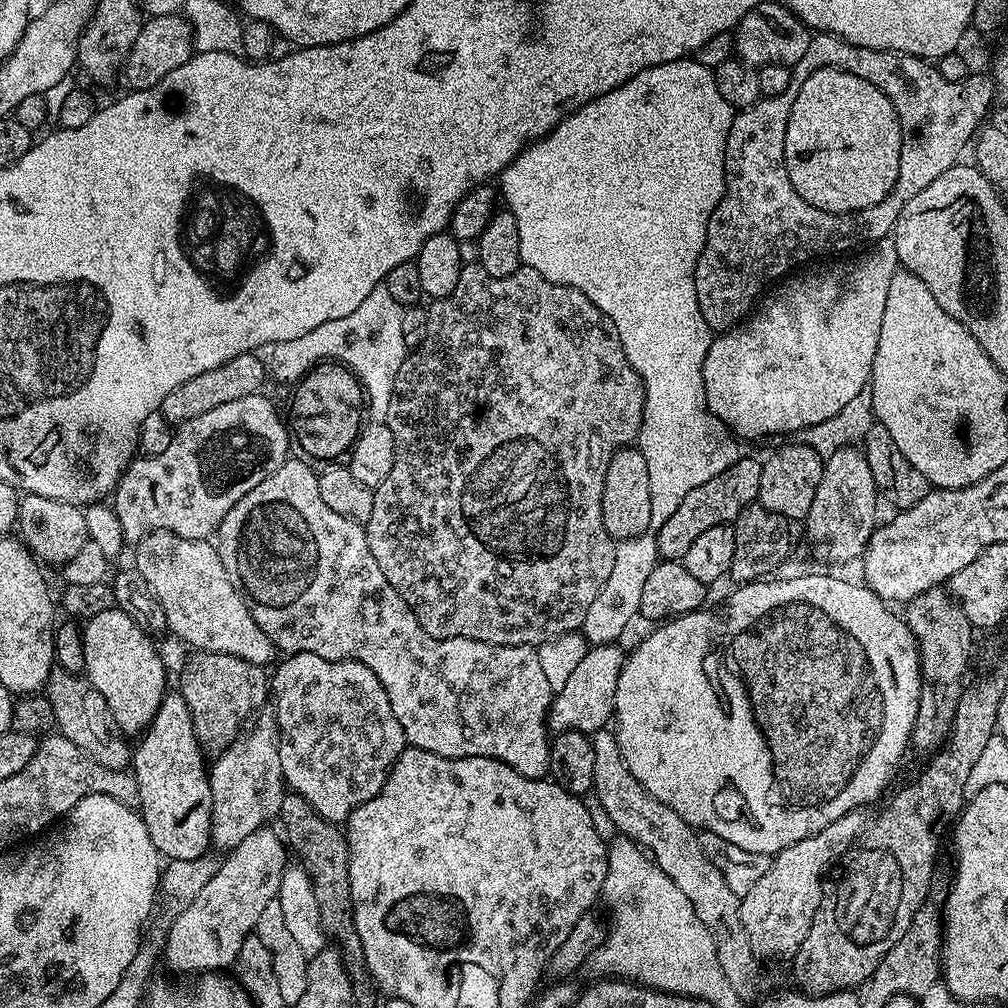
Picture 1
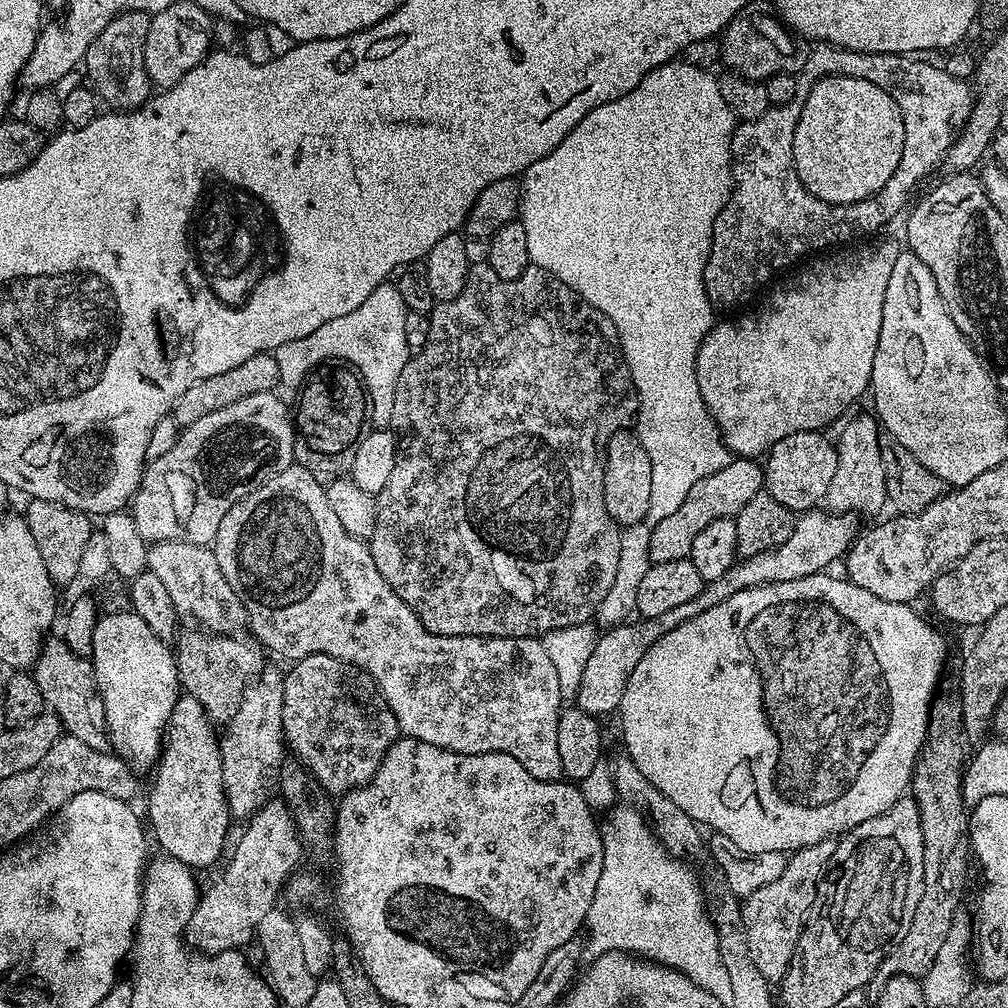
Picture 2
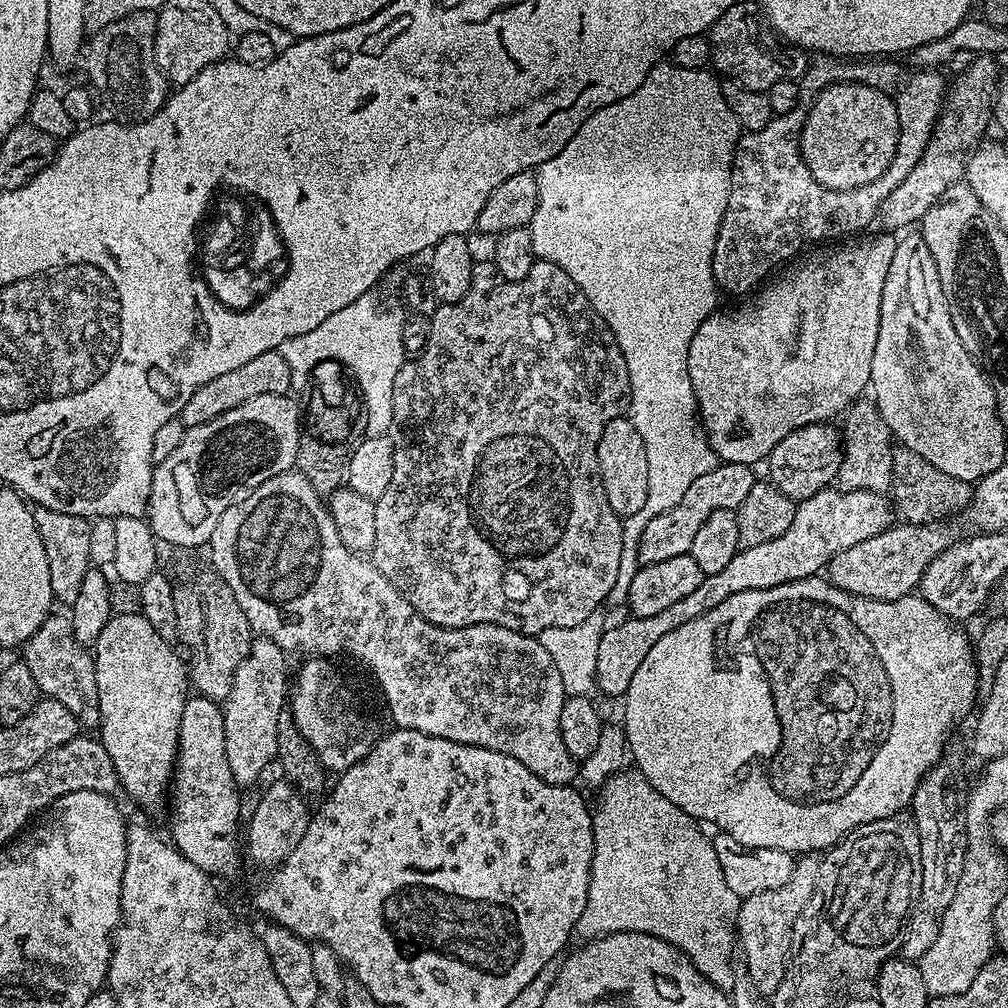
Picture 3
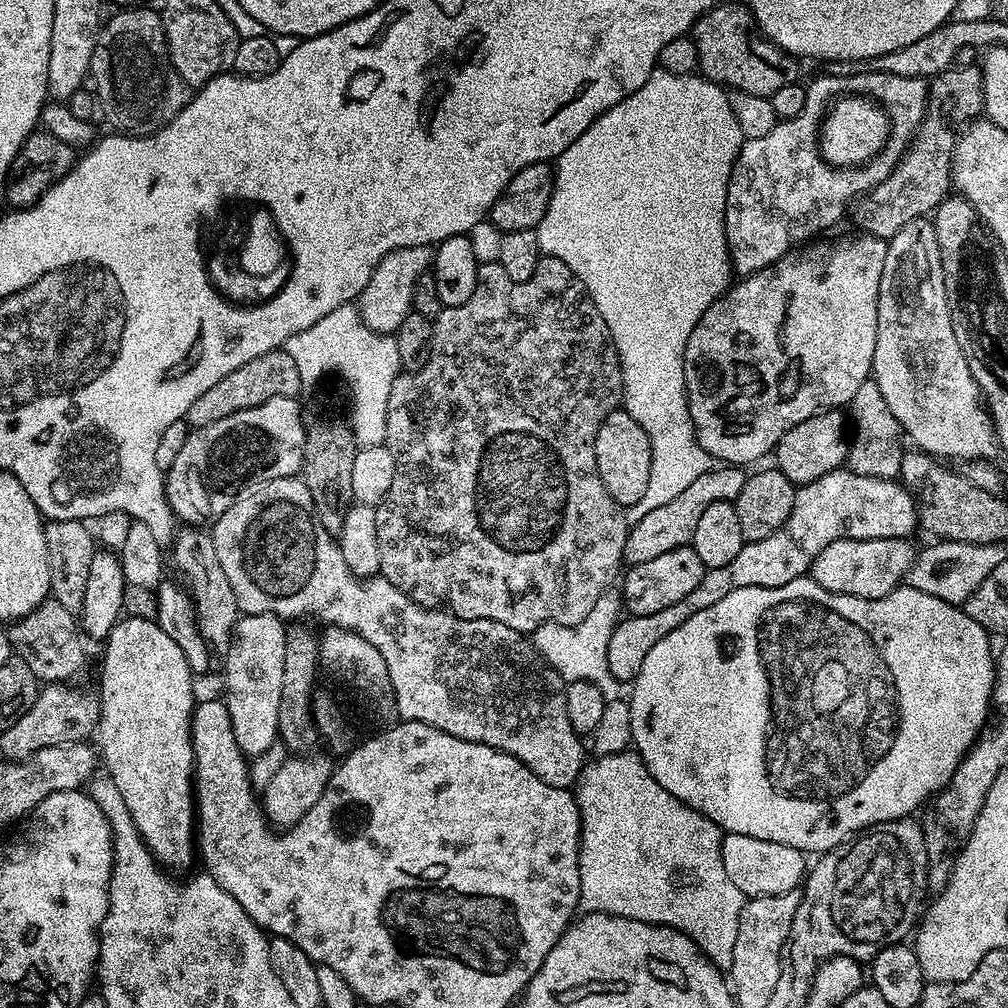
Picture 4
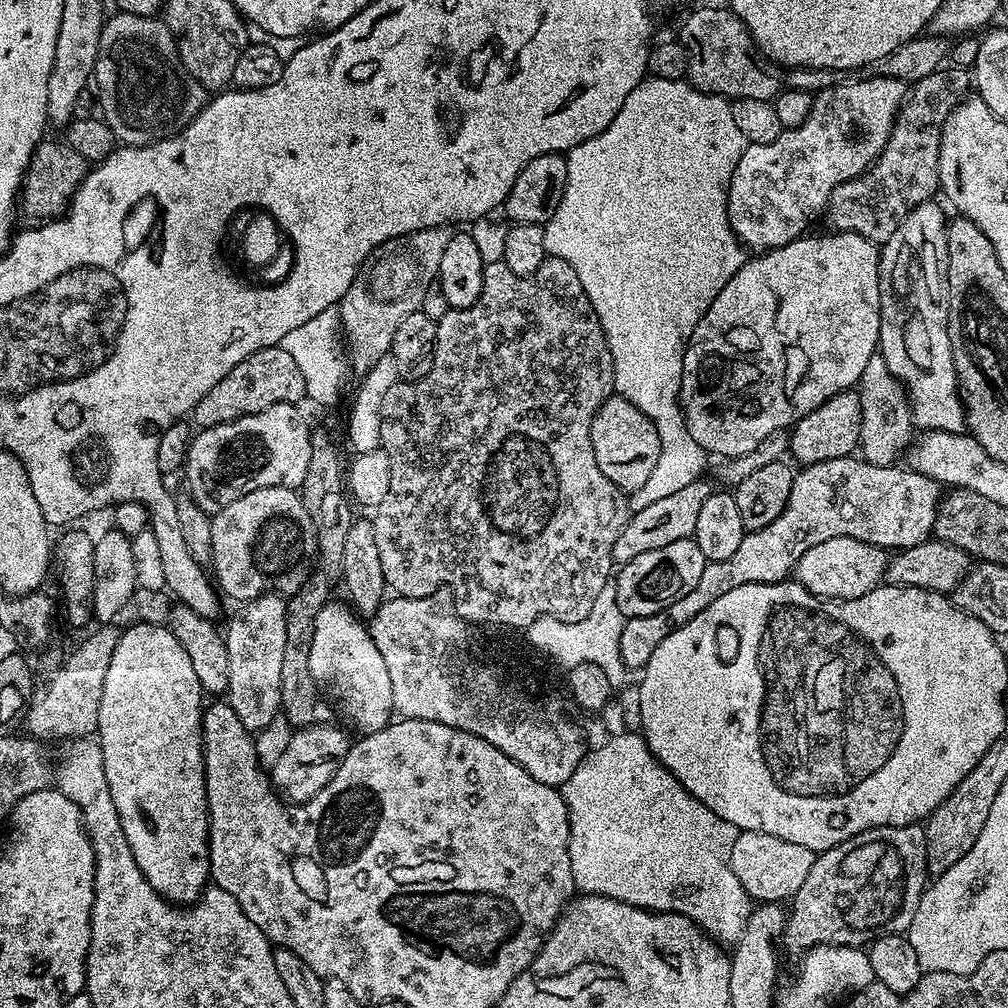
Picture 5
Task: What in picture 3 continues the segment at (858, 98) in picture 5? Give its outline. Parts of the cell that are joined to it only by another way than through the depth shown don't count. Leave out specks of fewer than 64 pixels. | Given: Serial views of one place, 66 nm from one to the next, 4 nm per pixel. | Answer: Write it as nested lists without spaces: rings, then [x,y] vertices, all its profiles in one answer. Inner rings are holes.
[[[817,55],[798,81],[800,93],[794,110],[781,116],[773,115],[762,130],[741,135],[732,163],[732,189],[726,214],[714,242],[712,276],[717,289],[724,291],[725,288],[730,295],[736,296],[732,298],[747,297],[765,283],[771,268],[779,269],[809,246],[836,242],[839,236],[855,237],[864,216],[868,220],[877,219],[877,209],[890,190],[894,190],[894,186],[898,186],[914,166],[918,166],[944,107],[946,95],[946,80],[940,77],[939,71],[895,64],[894,61],[892,58]],[[838,83],[868,84],[884,92],[897,107],[900,123],[897,150],[883,176],[862,188],[844,191],[820,185],[800,155],[800,135],[808,111],[820,92],[830,84]]]

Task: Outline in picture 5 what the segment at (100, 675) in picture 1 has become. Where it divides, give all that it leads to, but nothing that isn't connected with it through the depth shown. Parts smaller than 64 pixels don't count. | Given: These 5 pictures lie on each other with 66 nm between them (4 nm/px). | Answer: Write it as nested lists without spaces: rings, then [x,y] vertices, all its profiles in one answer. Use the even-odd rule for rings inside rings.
[[[133,623],[133,628],[124,628],[118,638],[118,646],[114,646],[114,658],[110,658],[110,670],[106,670],[106,686],[102,686],[102,710],[98,710],[98,743],[102,750],[102,762],[106,766],[106,782],[110,785],[110,798],[114,798],[114,810],[118,810],[118,818],[122,822],[122,834],[126,834],[126,842],[130,842],[130,854],[134,854],[134,862],[138,862],[138,870],[142,870],[142,874],[146,878],[146,882],[150,882],[150,886],[154,886],[154,890],[165,900],[177,906],[191,906],[200,898],[200,893],[210,884],[210,850],[208,849],[208,799],[206,798],[206,778],[204,777],[204,739],[202,738],[202,718],[204,717],[204,709],[206,707],[206,696],[198,682],[198,674],[194,674],[194,666],[190,662],[190,654],[186,654],[186,650],[182,650],[182,642],[178,642],[178,638],[174,638],[174,634],[163,624],[142,624]]]

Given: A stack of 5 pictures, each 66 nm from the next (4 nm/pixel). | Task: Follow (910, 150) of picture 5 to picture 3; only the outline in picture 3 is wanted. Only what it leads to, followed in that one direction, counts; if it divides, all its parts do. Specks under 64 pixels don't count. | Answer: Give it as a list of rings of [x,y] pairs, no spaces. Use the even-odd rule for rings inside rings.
[[[977,54],[974,62],[970,62],[970,66],[966,66],[966,70],[955,73],[953,80],[956,81],[953,84],[951,81],[947,85],[944,107],[940,110],[940,116],[932,131],[932,137],[918,162],[918,166],[914,166],[914,170],[910,170],[910,174],[906,174],[906,178],[902,178],[902,182],[898,182],[898,186],[894,186],[894,190],[890,190],[888,197],[880,203],[878,220],[879,223],[882,222],[888,227],[885,229],[904,228],[900,230],[908,230],[911,229],[908,228],[911,224],[912,227],[919,225],[926,214],[926,210],[930,210],[930,206],[934,206],[934,202],[938,202],[938,198],[942,198],[942,194],[946,194],[946,190],[950,190],[950,186],[964,180],[964,166],[968,163],[972,149],[985,139],[984,131],[987,130],[988,124],[990,128],[993,123],[992,107],[996,101],[996,81],[1000,79],[1001,73],[1001,69],[996,68],[996,60],[997,57],[992,54]]]

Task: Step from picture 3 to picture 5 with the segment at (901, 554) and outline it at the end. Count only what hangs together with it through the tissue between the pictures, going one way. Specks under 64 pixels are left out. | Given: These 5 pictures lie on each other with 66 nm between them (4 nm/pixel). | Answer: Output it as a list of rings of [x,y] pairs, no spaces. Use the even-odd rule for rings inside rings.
[[[829,538],[827,542],[818,542],[818,546],[810,546],[810,550],[806,550],[802,558],[798,558],[794,580],[822,600],[853,600],[881,587],[889,559],[889,553],[885,549],[862,542],[858,538]]]

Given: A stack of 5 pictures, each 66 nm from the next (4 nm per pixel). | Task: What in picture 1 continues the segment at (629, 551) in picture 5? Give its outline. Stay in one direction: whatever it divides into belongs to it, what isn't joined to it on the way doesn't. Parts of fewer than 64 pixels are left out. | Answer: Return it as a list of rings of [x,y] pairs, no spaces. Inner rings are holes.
[[[742,458],[734,462],[730,470],[718,474],[718,478],[710,478],[710,482],[698,486],[698,490],[690,490],[690,494],[682,498],[678,510],[674,510],[674,514],[670,514],[670,518],[666,518],[666,522],[662,522],[662,526],[655,529],[659,559],[683,561],[686,550],[690,550],[695,540],[704,531],[710,530],[710,526],[735,522],[738,514],[742,514],[742,510],[757,503],[761,482],[761,461]]]

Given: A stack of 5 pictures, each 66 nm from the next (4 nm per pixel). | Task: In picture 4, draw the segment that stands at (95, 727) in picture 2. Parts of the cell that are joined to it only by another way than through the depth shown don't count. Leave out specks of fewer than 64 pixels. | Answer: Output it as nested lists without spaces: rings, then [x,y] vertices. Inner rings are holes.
[[[51,598],[43,600],[33,612],[16,620],[8,628],[8,640],[12,644],[13,653],[20,656],[22,662],[26,662],[26,666],[30,666],[30,670],[34,670],[37,680],[44,684],[63,684],[75,681],[75,676],[83,670],[84,663],[88,660],[88,652],[84,649],[86,640],[82,635],[77,617],[70,610],[66,610],[66,606],[62,606],[62,602]]]

